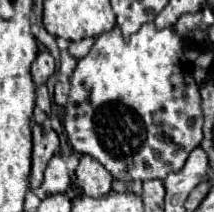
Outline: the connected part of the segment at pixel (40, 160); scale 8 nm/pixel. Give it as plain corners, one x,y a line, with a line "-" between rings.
40,125
32,127
32,171
30,171
32,189
40,187
44,179
44,169
58,149
60,149
60,141
52,129

